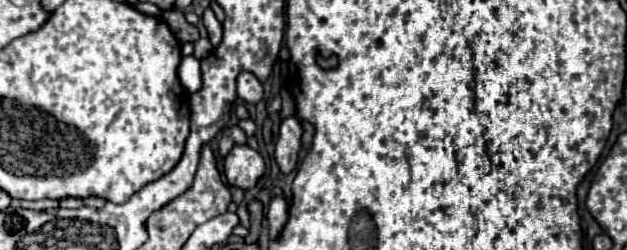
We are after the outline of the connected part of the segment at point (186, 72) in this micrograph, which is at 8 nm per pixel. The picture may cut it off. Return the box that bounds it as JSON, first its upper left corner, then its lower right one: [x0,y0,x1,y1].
[177,55,201,93]

